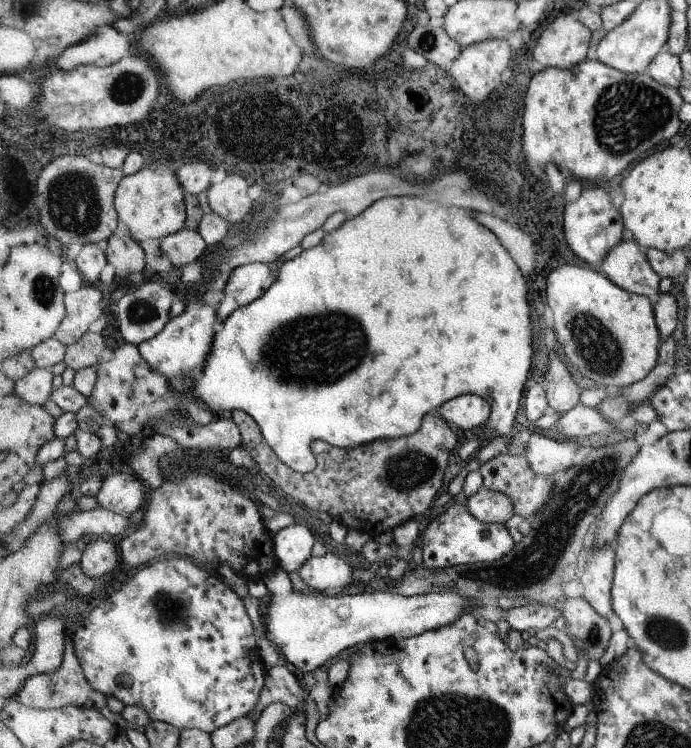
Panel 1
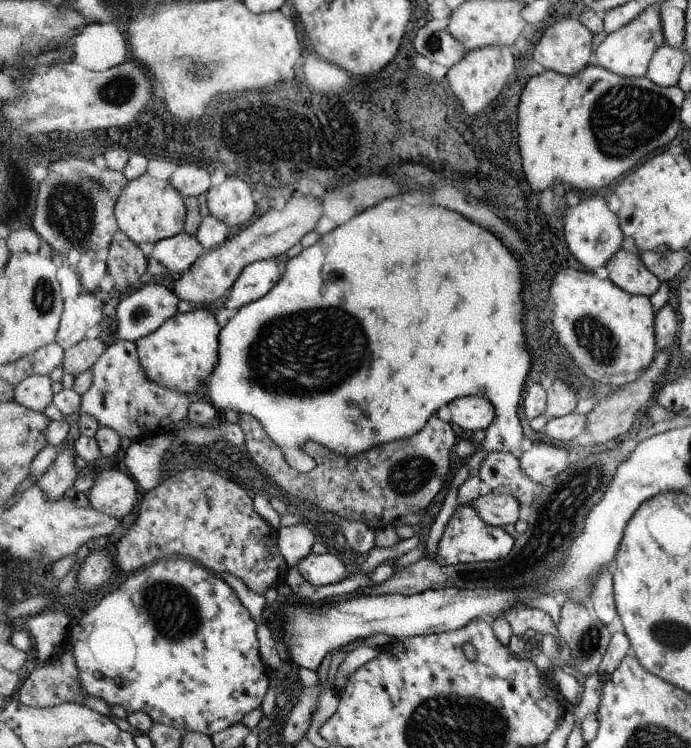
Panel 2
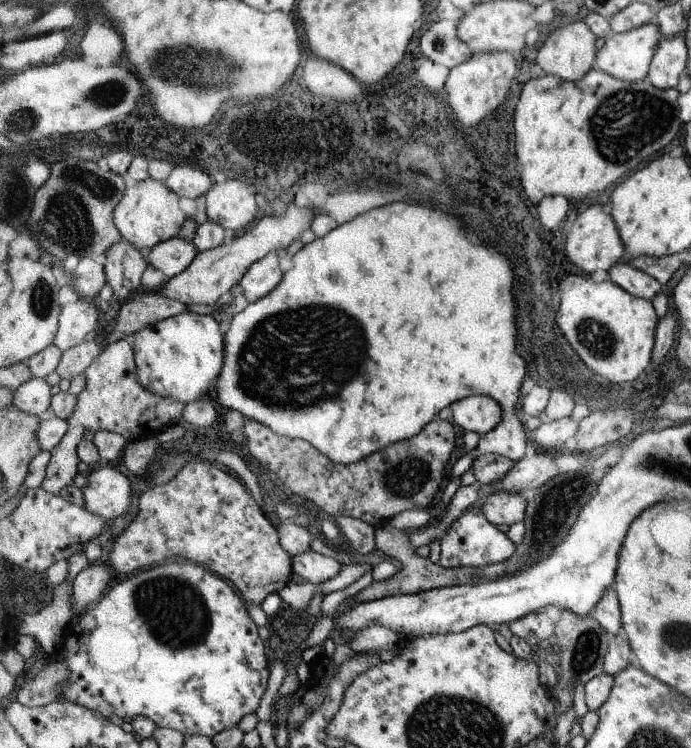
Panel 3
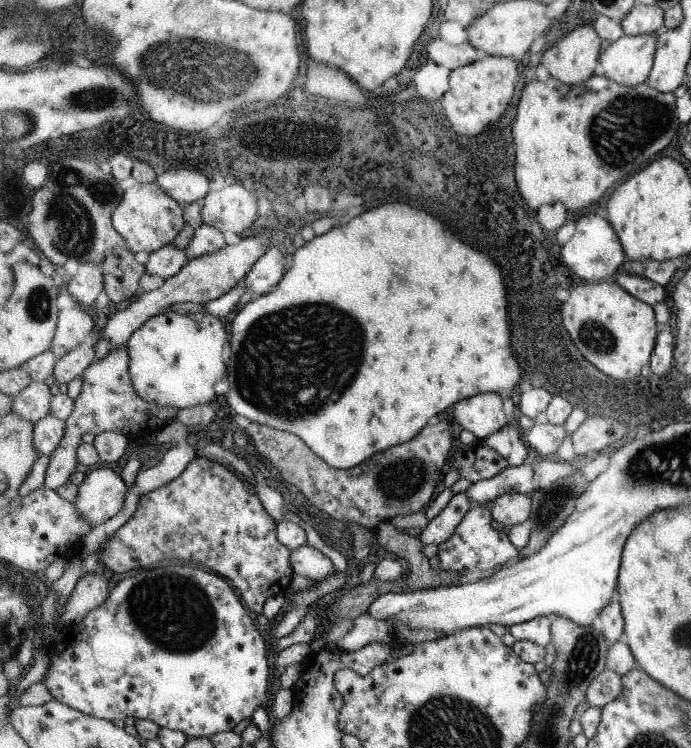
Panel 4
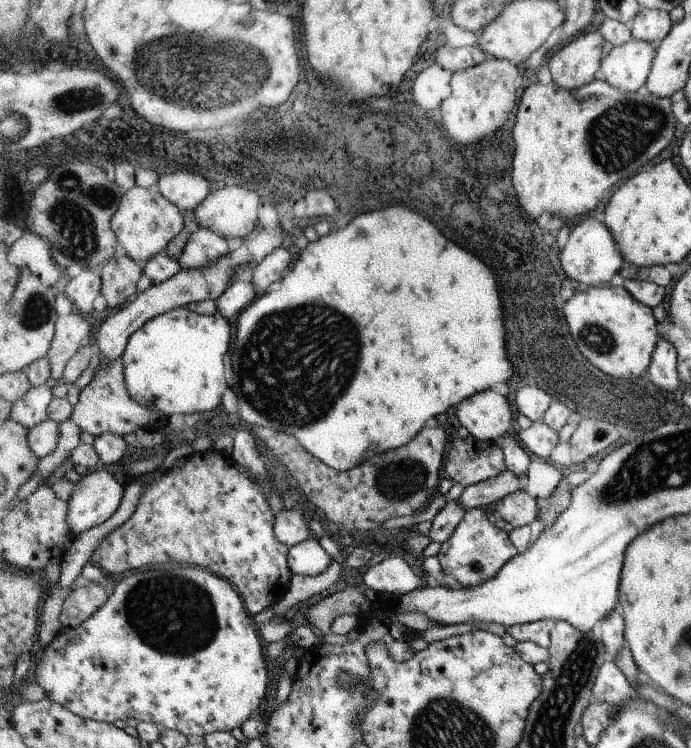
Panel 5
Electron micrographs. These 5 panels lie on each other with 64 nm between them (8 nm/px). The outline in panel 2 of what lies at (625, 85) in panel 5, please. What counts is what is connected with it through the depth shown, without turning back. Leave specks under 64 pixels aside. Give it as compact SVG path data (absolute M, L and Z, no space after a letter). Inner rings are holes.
M650 7L617 32L608 33L606 40L600 44L593 55L593 62L605 70L622 77L644 77L652 64L653 55L665 44L662 33L660 7Z

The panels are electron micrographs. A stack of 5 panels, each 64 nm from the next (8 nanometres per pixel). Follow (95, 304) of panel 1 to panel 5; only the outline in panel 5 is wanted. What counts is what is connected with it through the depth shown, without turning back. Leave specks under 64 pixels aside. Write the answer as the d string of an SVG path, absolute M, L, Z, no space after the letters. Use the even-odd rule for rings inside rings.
M75 309L70 314L59 317L57 322L57 337L53 342L53 349L49 356L52 360L53 376L64 378L68 363L78 354L78 350L88 343L92 324L82 316L82 312Z

